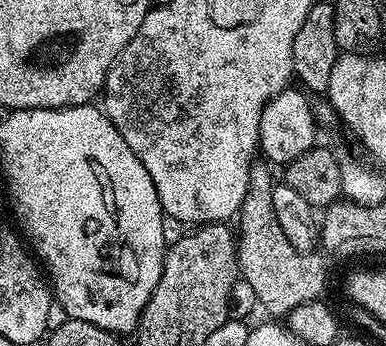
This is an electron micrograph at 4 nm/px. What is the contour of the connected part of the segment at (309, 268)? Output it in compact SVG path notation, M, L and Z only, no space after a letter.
M255 162L250 170L250 188L236 216L238 241L238 269L244 283L262 302L270 317L286 317L296 305L310 303L319 298L326 287L326 267L314 251L301 251L284 237L276 209L272 205L272 193L276 186L270 180L271 168L265 162Z

